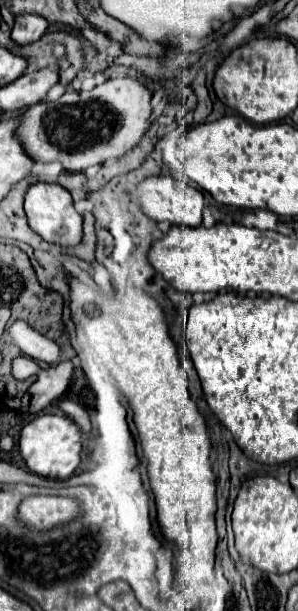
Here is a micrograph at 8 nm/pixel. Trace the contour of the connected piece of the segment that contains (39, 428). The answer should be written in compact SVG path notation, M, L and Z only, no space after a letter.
M38 415L32 423L28 423L20 431L18 447L32 473L42 477L52 477L52 479L68 479L80 465L82 433L80 433L80 427L70 417Z

